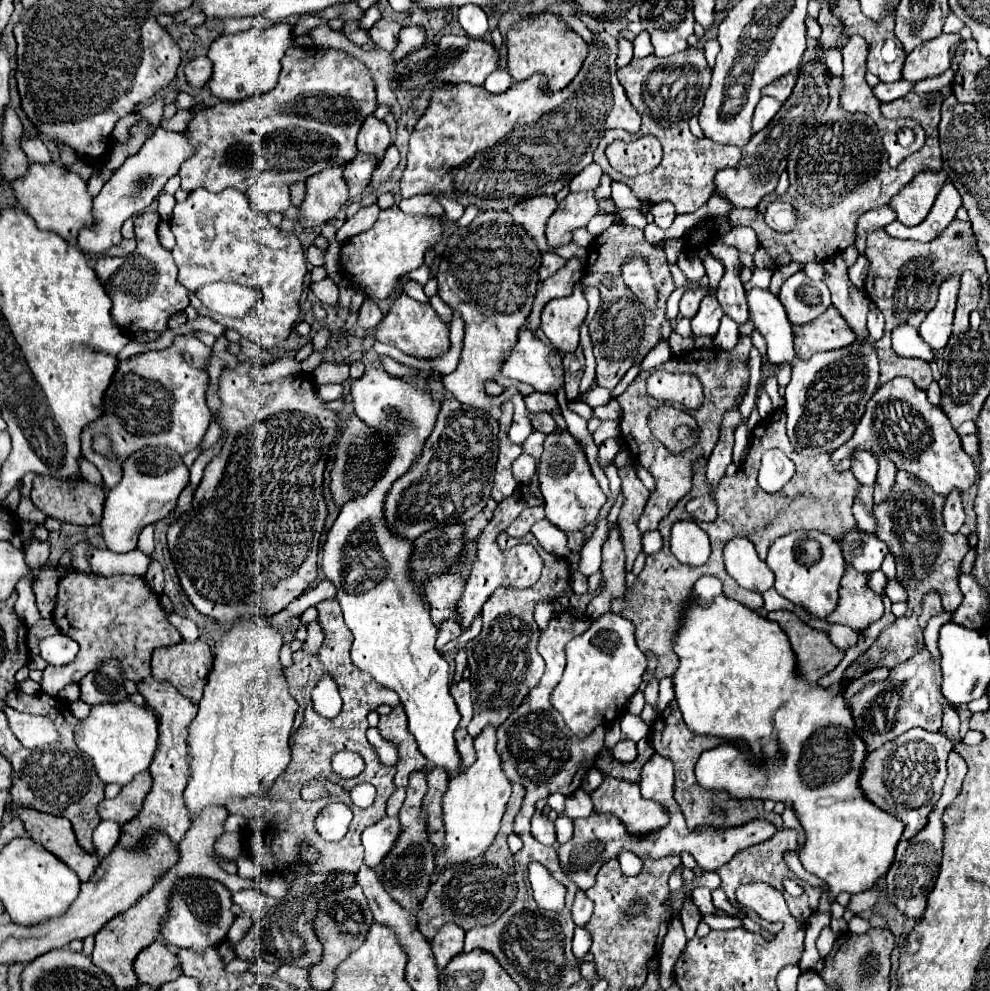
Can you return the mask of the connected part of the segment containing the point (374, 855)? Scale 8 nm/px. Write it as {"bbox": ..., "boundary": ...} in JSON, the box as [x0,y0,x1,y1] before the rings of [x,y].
{"bbox":[361,818,399,878],"boundary":[[[383,818],[381,822],[363,830],[361,842],[365,848],[365,864],[371,866],[381,878],[383,866],[381,860],[387,856],[391,846],[399,836],[399,820],[397,818]]]}

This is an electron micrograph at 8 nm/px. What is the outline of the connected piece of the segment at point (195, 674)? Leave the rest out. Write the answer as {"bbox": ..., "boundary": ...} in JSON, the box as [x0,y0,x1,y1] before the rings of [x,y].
{"bbox":[153,640,213,702],"boundary":[[[205,640],[185,642],[155,648],[153,652],[153,676],[175,684],[183,696],[199,702],[207,684],[207,674],[213,668],[213,654]]]}

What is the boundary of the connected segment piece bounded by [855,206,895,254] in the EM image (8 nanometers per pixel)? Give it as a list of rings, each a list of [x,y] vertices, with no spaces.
[[[881,206],[875,208],[871,212],[865,212],[859,220],[857,220],[857,238],[855,238],[855,248],[859,250],[859,254],[865,254],[865,240],[867,234],[885,228],[889,222],[895,220],[895,212],[889,206]]]

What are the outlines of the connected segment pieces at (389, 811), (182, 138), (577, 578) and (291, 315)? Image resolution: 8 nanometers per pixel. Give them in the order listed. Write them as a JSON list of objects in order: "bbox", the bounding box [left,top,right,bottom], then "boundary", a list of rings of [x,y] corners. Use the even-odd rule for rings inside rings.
[{"bbox":[386,787,406,817],"boundary":[[[403,787],[396,788],[395,792],[389,798],[387,802],[386,814],[389,817],[396,817],[403,805],[406,798],[406,789]]]},{"bbox":[79,128,195,258],"boundary":[[[157,128],[155,134],[143,144],[139,154],[129,156],[119,170],[111,176],[111,180],[103,186],[103,190],[93,198],[93,214],[99,220],[95,228],[83,228],[79,232],[79,248],[85,254],[91,254],[97,258],[103,258],[111,246],[117,246],[121,238],[121,226],[127,218],[139,216],[151,202],[159,196],[165,182],[175,176],[181,168],[181,164],[195,152],[195,146],[189,142],[187,132],[171,132]]]},{"bbox":[571,572,589,594],"boundary":[[[573,572],[571,590],[573,590],[575,594],[585,594],[585,592],[589,590],[589,586],[587,586],[587,576],[583,576],[581,572]]]},{"bbox":[169,188,307,349],"boundary":[[[205,188],[193,190],[187,200],[175,204],[169,226],[177,238],[173,258],[179,268],[179,282],[189,292],[195,292],[203,284],[223,280],[251,286],[265,294],[253,312],[241,320],[209,312],[195,298],[195,294],[191,294],[191,306],[201,316],[209,316],[221,322],[227,330],[239,332],[243,338],[257,342],[264,349],[277,346],[289,336],[299,314],[297,304],[303,290],[303,278],[307,274],[303,246],[293,232],[281,232],[279,226],[273,226],[265,214],[255,212],[249,206],[249,200],[243,192],[233,188],[227,188],[219,194]]]}]

